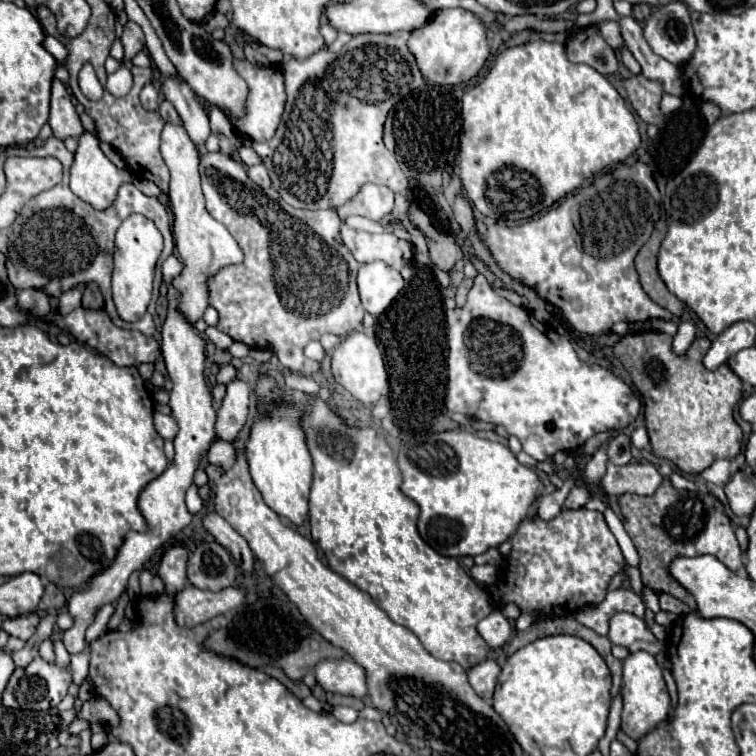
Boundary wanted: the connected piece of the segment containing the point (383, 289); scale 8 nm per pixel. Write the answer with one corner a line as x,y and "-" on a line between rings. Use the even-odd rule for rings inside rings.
366,262
358,268
358,292
366,312
382,314
404,288
404,278
398,270
384,262

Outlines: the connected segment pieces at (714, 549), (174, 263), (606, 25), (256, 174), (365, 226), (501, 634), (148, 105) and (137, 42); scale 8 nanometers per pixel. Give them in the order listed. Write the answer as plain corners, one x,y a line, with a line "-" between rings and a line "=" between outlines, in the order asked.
662,482
654,496
622,494
620,508
626,518
624,528
640,554
642,582
644,586
652,588
656,594
666,592
678,600
688,598
688,592
674,578
666,574
666,568
674,556
712,554
732,572
742,568
742,550
734,536
732,522
724,514
720,500
716,500
706,490
698,490
698,492
676,490
668,482
=
168,256
166,262
162,264
162,274
164,274
164,280
170,282
174,276
178,276
178,272
182,270
182,264
176,256
=
598,22
594,24
598,34
612,46
612,48
620,48
624,42
622,42
622,36
620,36
620,28
616,22
=
264,164
250,166
250,168
248,168
248,176
250,176
250,180
254,180
260,188
268,188
268,186
270,186
270,176
268,176
268,170
264,168
=
350,216
346,220
346,224
357,230
365,230
371,233
388,232
389,226
381,226
378,222
371,221
361,216
=
494,610
492,614
488,614
484,620
478,622
478,634
484,638
484,642
490,646
490,648
500,648
504,646
510,636
512,636
512,628
510,628
510,622
502,616
500,610
=
146,84
140,92
140,102
146,110
158,110
158,90
154,84
=
136,22
124,24
120,40
124,44
124,60
130,60
132,56
136,56
144,48
144,32
140,30
140,26

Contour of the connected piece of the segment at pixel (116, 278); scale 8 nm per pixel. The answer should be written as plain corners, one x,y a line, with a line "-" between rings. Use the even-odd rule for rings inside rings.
132,214
122,222
122,226
116,232
114,274
112,274
112,296
122,320
134,322
146,312
152,294
154,268
160,252
162,252
162,234
158,232
152,220
148,220
142,214

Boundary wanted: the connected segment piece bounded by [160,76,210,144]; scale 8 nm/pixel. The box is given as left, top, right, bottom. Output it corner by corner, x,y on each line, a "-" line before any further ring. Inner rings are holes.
162,76
160,82
164,98
174,104
190,140
194,144
204,144
206,138
210,136
210,124
208,124
208,114
196,100
196,92
180,76

